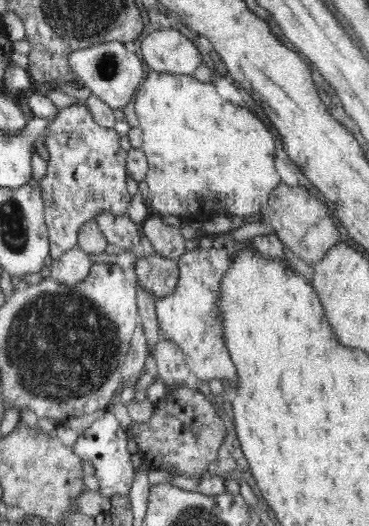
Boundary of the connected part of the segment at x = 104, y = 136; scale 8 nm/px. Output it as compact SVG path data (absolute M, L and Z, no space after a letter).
M85 105L73 106L55 115L47 128L45 137L48 156L47 173L39 180L40 192L44 201L46 226L50 240L50 256L59 258L66 250L77 245L77 232L88 222L93 222L95 214L110 212L115 215L127 215L132 196L127 190L127 151L120 143L120 137L114 128L103 128L94 123Z

